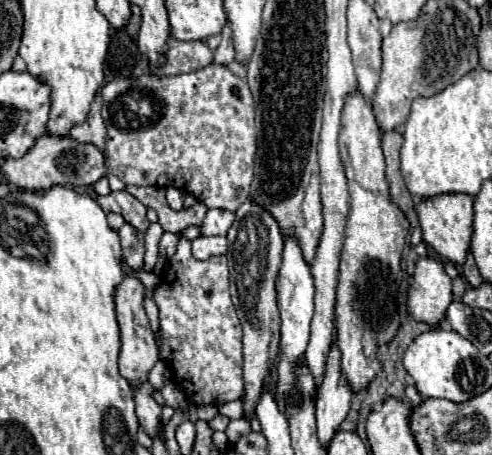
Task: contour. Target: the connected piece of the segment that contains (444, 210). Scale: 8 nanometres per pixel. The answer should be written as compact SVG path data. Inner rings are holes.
M443 193L421 199L415 209L423 231L423 241L431 245L441 257L461 265L461 261L465 261L467 257L469 237L473 233L473 197L465 193Z

